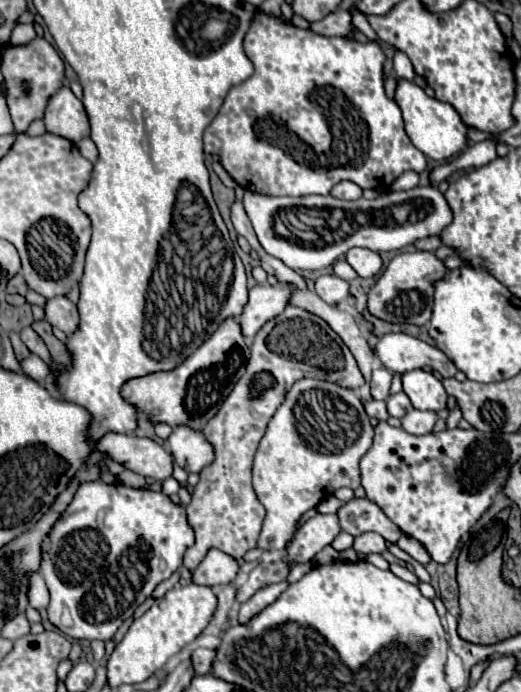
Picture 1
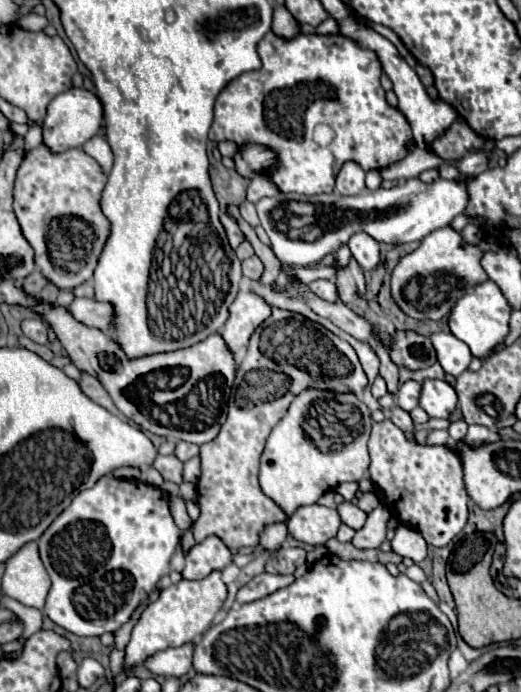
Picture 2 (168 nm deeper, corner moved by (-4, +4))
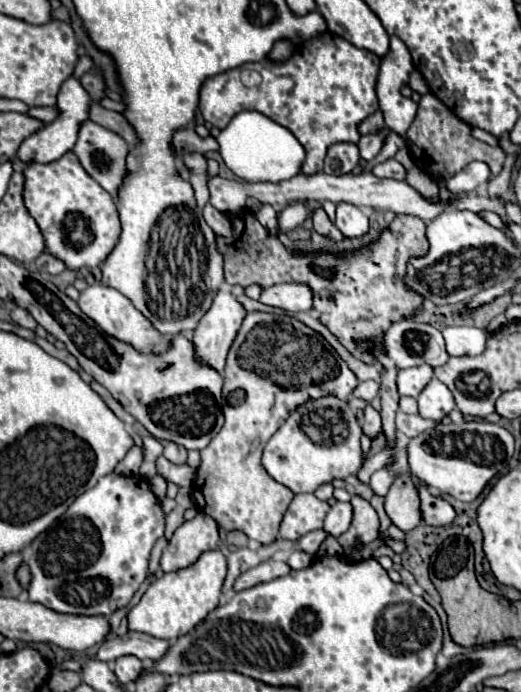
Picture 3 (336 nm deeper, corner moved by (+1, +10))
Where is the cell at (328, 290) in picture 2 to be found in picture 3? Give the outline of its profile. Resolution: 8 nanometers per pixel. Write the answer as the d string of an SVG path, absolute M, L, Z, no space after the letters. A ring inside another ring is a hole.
M299 282L275 284L263 290L259 300L263 304L277 306L289 312L307 312L313 306L313 290L307 284L299 284Z

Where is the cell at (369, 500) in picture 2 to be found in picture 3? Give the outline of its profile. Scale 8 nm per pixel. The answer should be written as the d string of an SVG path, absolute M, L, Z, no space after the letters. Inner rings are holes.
M339 502L329 510L327 518L325 518L325 526L323 530L333 536L339 538L351 524L351 516L353 516L353 508L349 502Z

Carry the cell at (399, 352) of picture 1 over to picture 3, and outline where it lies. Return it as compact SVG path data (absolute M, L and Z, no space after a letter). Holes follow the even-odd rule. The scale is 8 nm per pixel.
M459 326L441 330L449 356L479 356L485 350L487 334L479 328Z

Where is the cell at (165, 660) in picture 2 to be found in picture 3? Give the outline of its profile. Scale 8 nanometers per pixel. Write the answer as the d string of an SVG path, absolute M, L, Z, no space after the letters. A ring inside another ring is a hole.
M127 632L123 636L111 636L105 640L97 652L97 658L103 662L113 662L119 656L137 656L139 660L157 662L169 652L167 640L157 640L141 632Z

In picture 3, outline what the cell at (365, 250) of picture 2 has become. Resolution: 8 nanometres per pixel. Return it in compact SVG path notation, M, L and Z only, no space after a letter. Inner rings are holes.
M339 204L337 206L335 226L343 232L345 238L363 238L369 232L367 216L353 204Z

